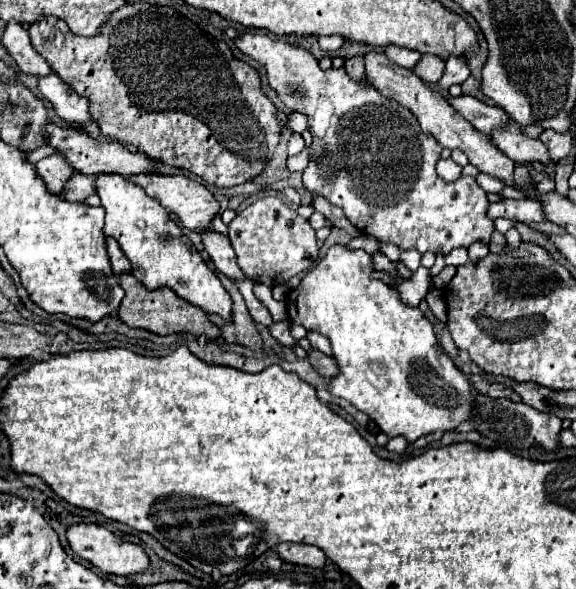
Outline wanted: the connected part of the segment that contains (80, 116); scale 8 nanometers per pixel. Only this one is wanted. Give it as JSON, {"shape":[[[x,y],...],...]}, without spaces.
{"shape":[[[49,74],[39,78],[41,94],[53,104],[57,116],[73,126],[81,126],[93,120],[89,112],[89,102],[79,96],[71,86],[67,86],[59,76]]]}

